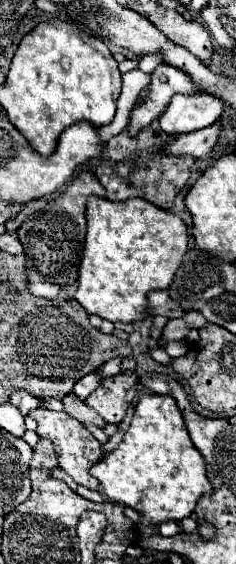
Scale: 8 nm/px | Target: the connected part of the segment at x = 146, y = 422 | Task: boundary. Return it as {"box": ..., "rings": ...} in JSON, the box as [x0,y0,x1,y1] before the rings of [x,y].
{"box":[90,394,212,530],"rings":[[[144,394],[136,404],[132,424],[126,430],[120,446],[104,460],[94,464],[90,474],[100,480],[104,494],[110,500],[130,506],[142,514],[138,530],[158,526],[166,520],[180,522],[194,512],[202,494],[212,492],[204,458],[194,448],[172,396]]]}

